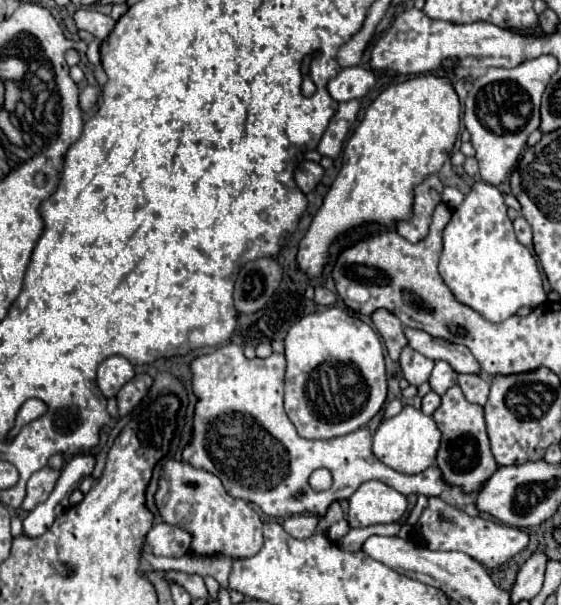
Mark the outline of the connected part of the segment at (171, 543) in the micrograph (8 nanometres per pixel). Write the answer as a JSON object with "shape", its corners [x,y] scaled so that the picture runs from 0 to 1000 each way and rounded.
{"shape":[[[280,864],[262,881],[262,901],[269,901],[273,917],[326,921],[340,914],[340,884],[316,868]]]}

